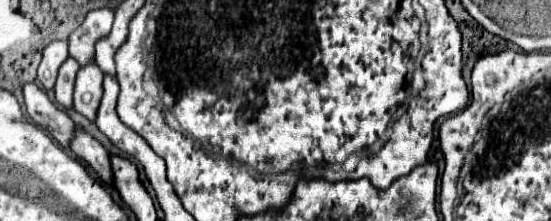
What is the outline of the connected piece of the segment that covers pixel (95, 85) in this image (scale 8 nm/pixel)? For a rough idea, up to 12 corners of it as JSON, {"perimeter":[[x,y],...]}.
{"perimeter":[[91,63],[75,81],[75,111],[95,121],[103,73]]}

